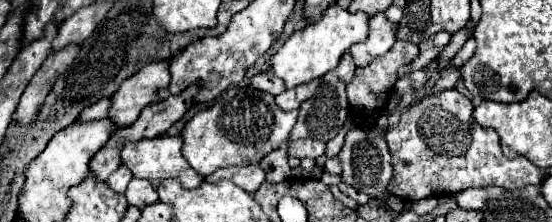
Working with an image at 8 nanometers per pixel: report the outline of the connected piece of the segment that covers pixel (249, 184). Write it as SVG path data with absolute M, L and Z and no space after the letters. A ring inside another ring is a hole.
M247 165L247 167L227 167L219 169L213 175L207 177L209 183L219 179L231 179L235 185L239 185L247 193L255 193L259 185L265 181L265 171L261 171L259 165Z

